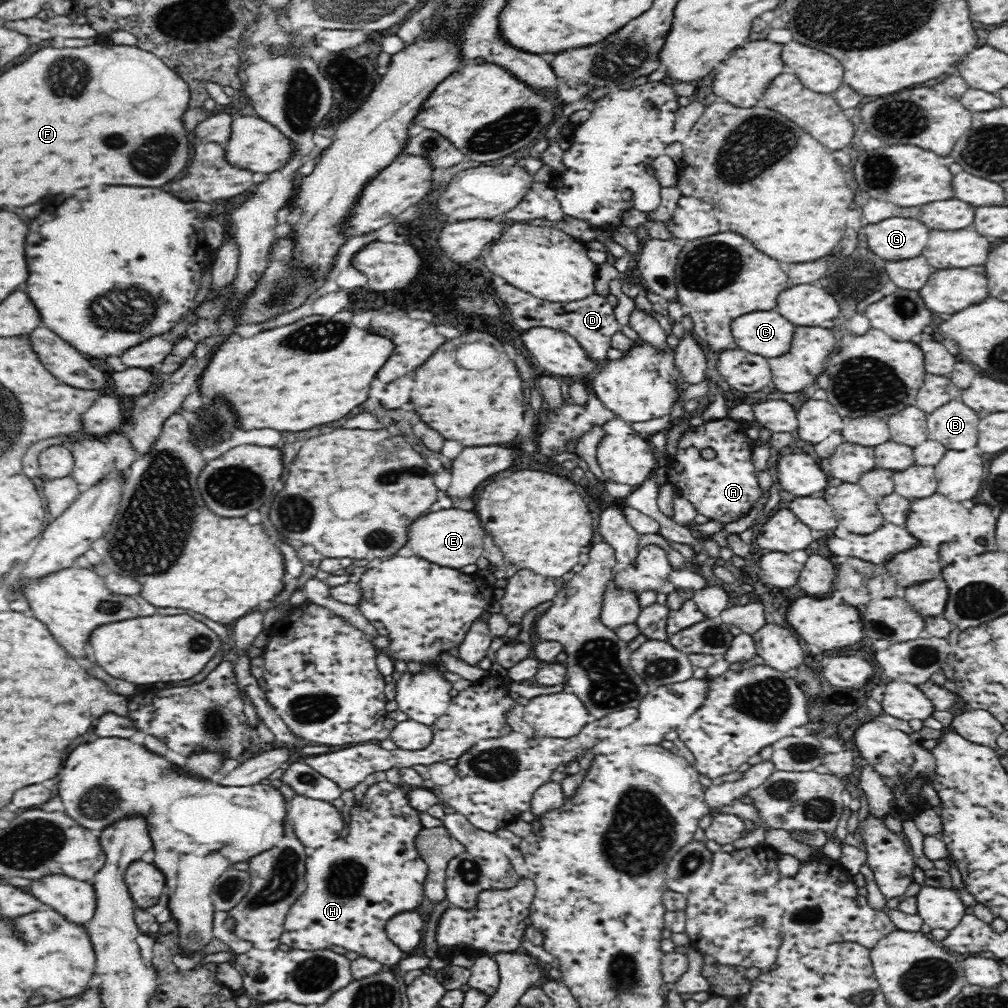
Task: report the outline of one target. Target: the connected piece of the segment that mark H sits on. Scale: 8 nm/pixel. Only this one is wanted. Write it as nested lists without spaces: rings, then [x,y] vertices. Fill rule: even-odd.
[[[386,781],[368,787],[364,799],[350,808],[350,830],[346,838],[308,851],[305,861],[306,890],[289,908],[285,918],[281,944],[303,951],[320,951],[332,946],[343,946],[350,952],[360,952],[361,957],[370,958],[383,965],[400,962],[403,950],[385,932],[386,922],[398,912],[414,910],[425,896],[424,880],[428,873],[414,841],[422,830],[419,812],[409,806],[404,787],[394,787]]]

